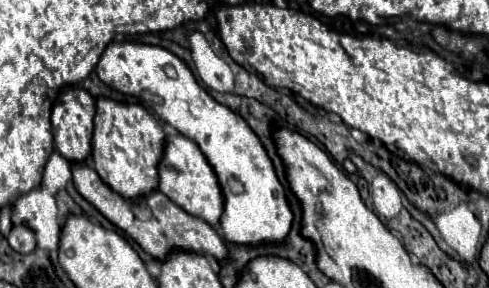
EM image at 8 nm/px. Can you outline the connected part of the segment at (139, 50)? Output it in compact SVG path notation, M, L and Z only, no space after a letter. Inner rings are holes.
M112 41L102 53L96 65L96 73L108 87L132 95L140 101L148 99L148 105L158 115L158 119L166 121L184 137L198 143L224 189L224 213L220 219L220 229L228 243L252 247L264 243L284 243L286 235L290 233L294 213L286 201L284 187L264 145L238 113L216 103L198 85L182 59L162 47ZM170 67L174 69L174 75ZM146 93L150 93L150 97L144 97ZM230 175L244 183L244 193L234 195L228 189L226 181ZM274 193L278 193L278 197L274 197Z

